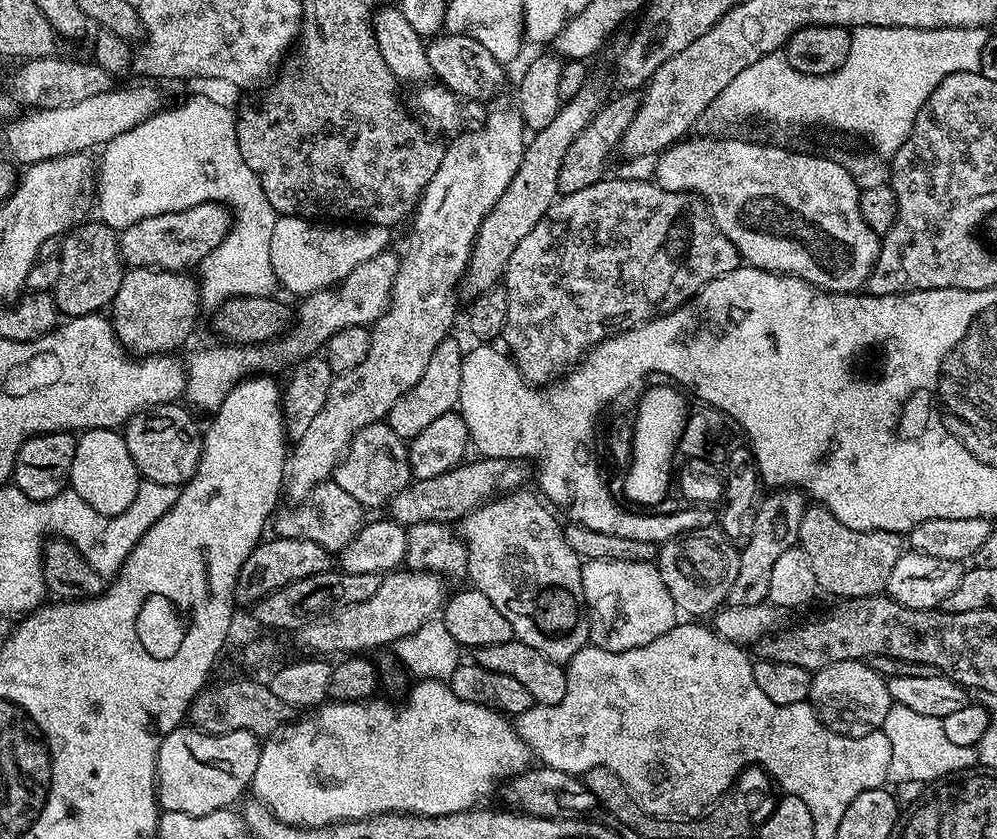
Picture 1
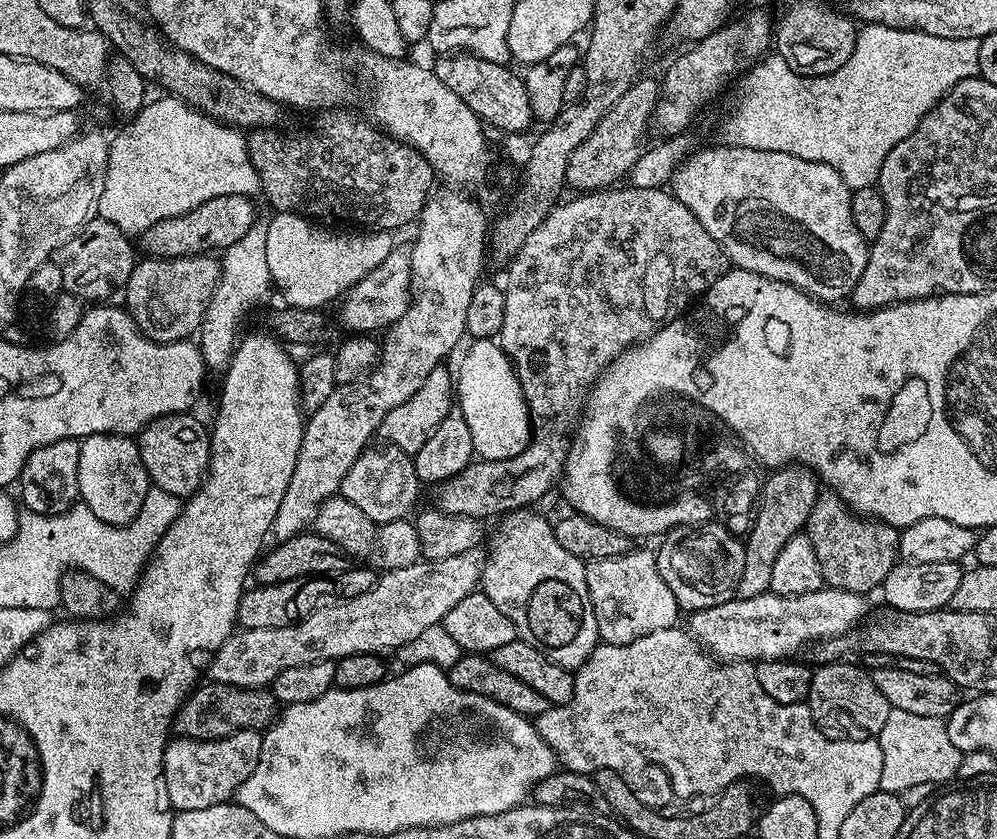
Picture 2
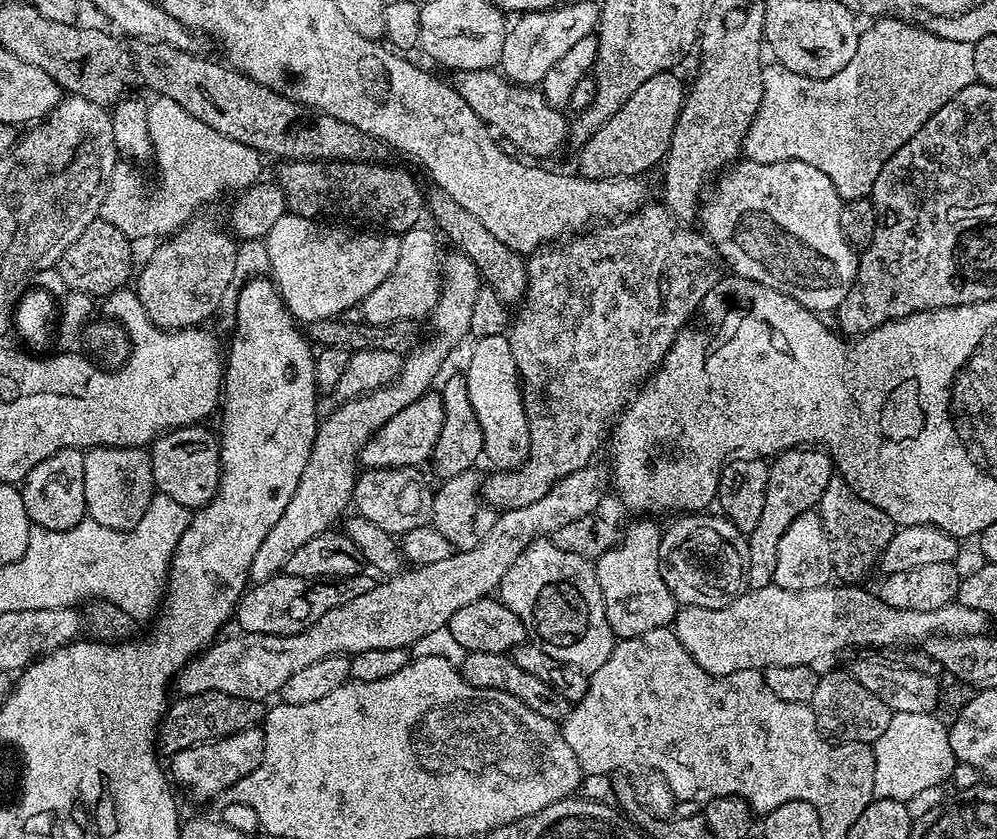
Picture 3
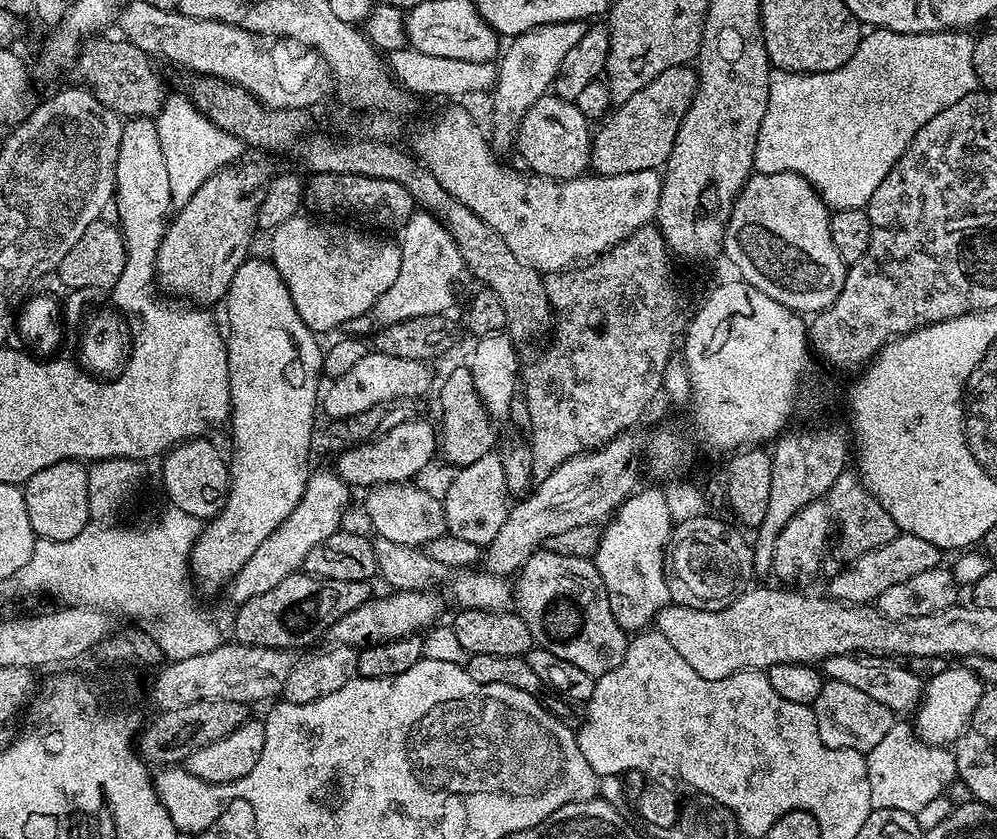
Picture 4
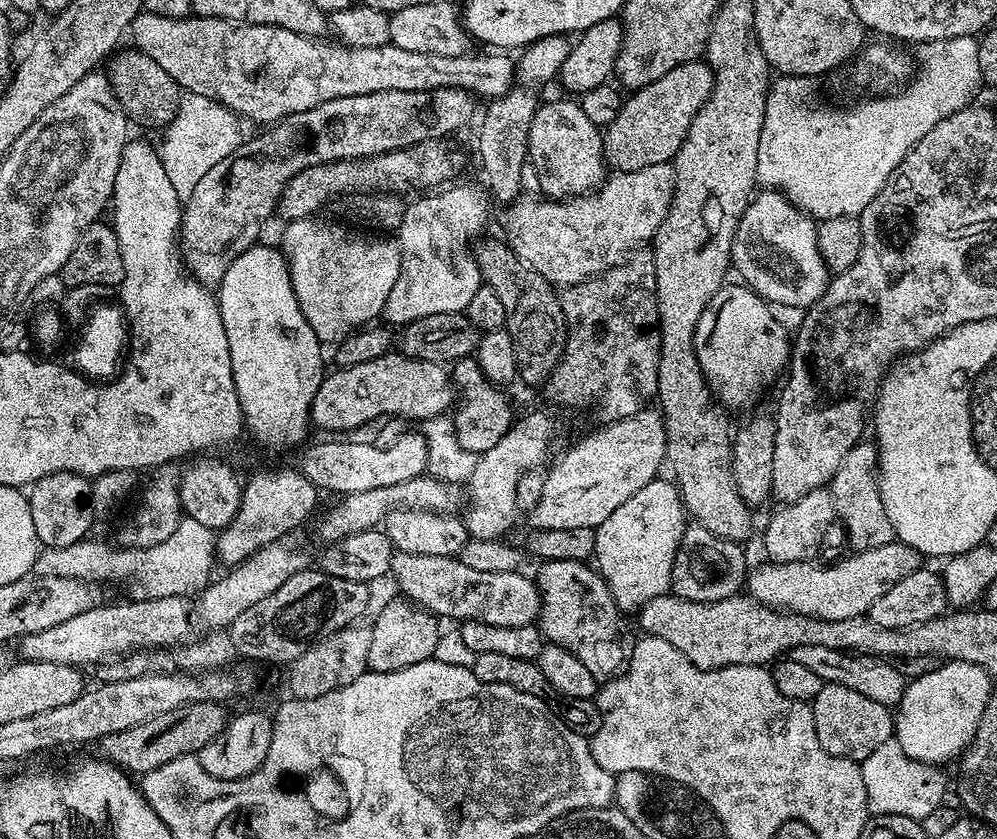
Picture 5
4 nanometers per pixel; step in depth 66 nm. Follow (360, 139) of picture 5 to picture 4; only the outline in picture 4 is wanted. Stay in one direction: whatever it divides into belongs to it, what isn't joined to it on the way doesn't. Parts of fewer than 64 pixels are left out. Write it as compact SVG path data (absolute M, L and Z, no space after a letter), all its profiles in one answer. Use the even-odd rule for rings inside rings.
M241 158L210 174L210 178L206 178L206 182L194 190L190 202L179 205L177 212L180 213L169 224L167 221L156 251L156 283L165 297L179 298L196 306L212 306L208 304L216 304L219 300L221 303L227 297L228 287L230 282L234 282L238 266L249 259L248 247L252 244L252 231L258 228L256 215L260 212L262 193L274 175L274 169L266 161L248 159Z

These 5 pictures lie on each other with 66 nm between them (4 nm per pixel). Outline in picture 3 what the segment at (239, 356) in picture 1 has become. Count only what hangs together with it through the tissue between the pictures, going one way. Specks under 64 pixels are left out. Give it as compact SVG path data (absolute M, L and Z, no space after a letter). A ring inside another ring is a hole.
M417 226L400 236L400 257L394 270L378 286L374 286L374 290L366 294L366 298L358 306L363 323L419 321L420 316L427 317L438 302L441 269L438 267L438 256L436 260L437 233L431 227L424 227Z

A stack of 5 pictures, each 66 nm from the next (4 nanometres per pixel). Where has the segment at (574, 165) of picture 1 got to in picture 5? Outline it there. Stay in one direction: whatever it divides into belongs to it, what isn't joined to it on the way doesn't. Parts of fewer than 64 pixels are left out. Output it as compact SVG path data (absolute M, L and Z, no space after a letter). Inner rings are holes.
M699 59L674 66L662 78L635 89L625 99L622 110L618 110L618 118L603 129L605 165L616 172L633 172L675 161L690 130L690 122L694 122L698 110L710 98L713 86L712 68Z

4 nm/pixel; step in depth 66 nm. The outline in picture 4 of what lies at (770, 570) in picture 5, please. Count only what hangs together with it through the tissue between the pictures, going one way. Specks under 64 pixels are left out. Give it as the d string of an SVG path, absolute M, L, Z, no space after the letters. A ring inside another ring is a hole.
M905 532L898 534L886 546L878 546L866 554L855 557L849 568L844 568L826 589L827 595L834 600L842 600L845 604L872 604L880 597L882 590L894 586L897 582L906 582L906 578L914 578L914 574L922 574L925 570L941 567L941 549L914 534Z

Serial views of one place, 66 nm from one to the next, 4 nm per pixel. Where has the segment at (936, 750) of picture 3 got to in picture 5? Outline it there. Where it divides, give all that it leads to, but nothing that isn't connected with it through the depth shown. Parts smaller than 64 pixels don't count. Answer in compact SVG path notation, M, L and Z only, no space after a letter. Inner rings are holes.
M894 738L882 742L874 754L859 761L859 766L862 770L862 783L866 785L868 811L872 816L902 814L906 818L922 822L926 814L938 810L945 803L944 791L948 788L948 780L944 777L945 769L910 758Z

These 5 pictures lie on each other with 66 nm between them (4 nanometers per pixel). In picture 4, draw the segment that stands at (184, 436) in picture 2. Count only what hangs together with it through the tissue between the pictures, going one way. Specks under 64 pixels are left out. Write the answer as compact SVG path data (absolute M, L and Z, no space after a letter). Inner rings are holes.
M208 438L195 440L183 440L180 444L174 444L162 457L164 465L160 468L160 476L164 479L164 492L168 495L167 503L178 510L186 510L186 514L194 514L201 522L207 522L219 514L228 497L229 461L208 441Z

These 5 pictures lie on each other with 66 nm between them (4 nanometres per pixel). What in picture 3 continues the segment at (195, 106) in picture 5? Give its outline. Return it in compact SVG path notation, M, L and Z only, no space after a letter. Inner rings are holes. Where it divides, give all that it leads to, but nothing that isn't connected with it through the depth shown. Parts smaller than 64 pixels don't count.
M156 96L148 106L148 129L150 130L150 142L152 143L152 156L156 160L156 168L160 171L160 192L156 192L152 196L152 200L144 200L144 192L140 189L140 180L136 177L136 172L131 163L117 163L115 175L108 184L108 192L102 198L102 206L100 207L99 219L110 222L110 226L118 226L122 230L122 234L126 234L130 238L135 237L135 232L139 232L142 236L148 236L153 232L154 235L160 236L156 238L167 238L173 232L184 227L189 220L193 219L194 212L192 208L196 208L200 204L200 200L210 200L218 192L224 192L227 188L236 188L235 190L243 190L251 188L253 184L261 179L260 176L260 160L262 161L261 153L254 151L250 146L242 146L240 142L234 142L234 138L226 138L222 134L218 134L218 130L210 130L210 126L206 126L206 122L198 122L198 118L194 118L190 114L186 114L186 110L182 110L182 106L178 106L178 102L174 102L174 98L166 98L165 96Z

